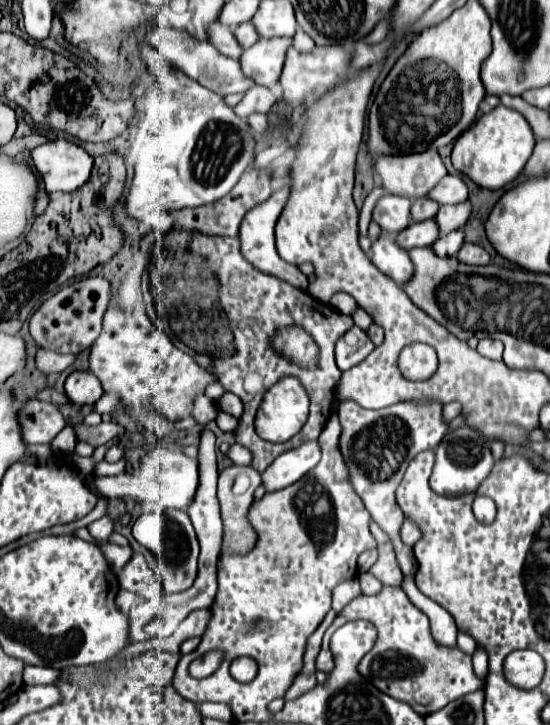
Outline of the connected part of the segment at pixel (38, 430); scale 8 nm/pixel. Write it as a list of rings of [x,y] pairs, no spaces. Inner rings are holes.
[[[28,399],[18,411],[18,423],[24,443],[52,443],[64,429],[66,421],[56,405],[38,399]]]

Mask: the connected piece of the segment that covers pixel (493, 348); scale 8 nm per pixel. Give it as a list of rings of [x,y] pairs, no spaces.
[[[480,339],[480,343],[478,343],[478,353],[484,355],[484,357],[488,357],[488,359],[500,361],[500,359],[502,359],[502,345],[500,345],[500,341],[496,341],[496,339]]]

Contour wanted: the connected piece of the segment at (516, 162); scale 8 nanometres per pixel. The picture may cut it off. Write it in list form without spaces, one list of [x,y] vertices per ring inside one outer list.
[[[498,105],[496,109],[484,113],[478,121],[474,121],[470,129],[466,129],[456,139],[452,149],[452,165],[484,189],[502,189],[522,173],[526,161],[532,155],[532,149],[534,133],[528,121],[520,113]]]

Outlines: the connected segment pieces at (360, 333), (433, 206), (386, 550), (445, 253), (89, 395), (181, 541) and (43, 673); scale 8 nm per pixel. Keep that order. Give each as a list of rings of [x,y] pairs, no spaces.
[[[358,325],[352,327],[346,335],[336,341],[336,365],[340,371],[346,371],[358,363],[362,363],[374,349],[368,333]]]
[[[422,197],[422,199],[414,199],[412,201],[412,221],[424,221],[428,217],[436,217],[438,213],[438,203],[432,201],[430,197]]]
[[[376,523],[370,525],[370,531],[372,535],[376,537],[378,541],[378,561],[370,567],[370,573],[382,583],[382,585],[392,585],[392,587],[402,587],[402,571],[398,567],[398,561],[396,561],[396,553],[394,553],[394,545],[392,545],[392,539],[388,537],[388,533],[384,533]]]
[[[458,229],[448,235],[442,235],[440,241],[436,241],[436,245],[432,249],[436,249],[438,257],[452,257],[452,255],[458,255],[462,245],[464,245],[464,231]]]
[[[74,371],[64,383],[68,399],[76,405],[92,405],[102,397],[102,385],[90,371]]]
[[[170,509],[170,513],[164,515],[164,543],[162,543],[162,551],[158,555],[158,567],[156,567],[158,579],[166,593],[180,593],[180,591],[192,587],[192,583],[196,579],[198,553],[200,553],[198,539],[196,539],[190,517],[186,515],[186,511]]]
[[[26,665],[24,667],[24,683],[32,683],[32,685],[50,685],[54,683],[58,677],[56,669],[48,669],[48,667],[36,667],[36,665]]]

